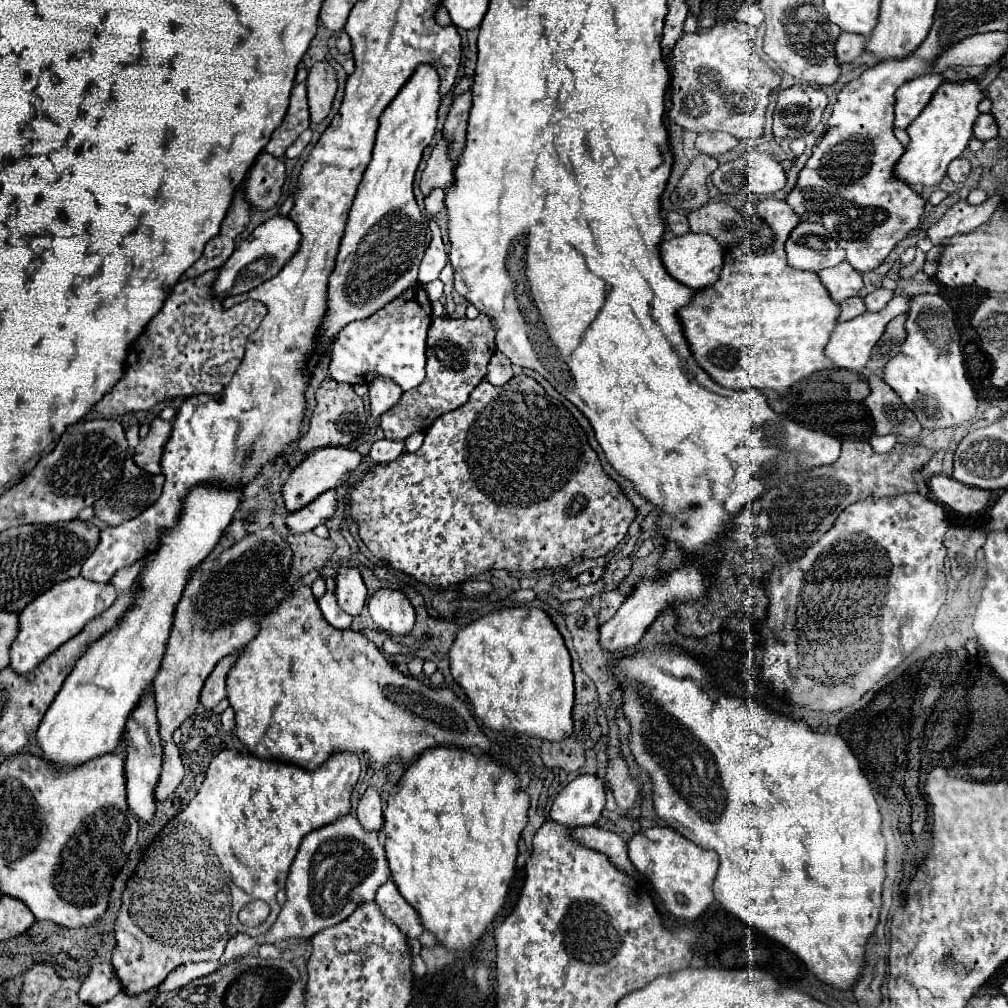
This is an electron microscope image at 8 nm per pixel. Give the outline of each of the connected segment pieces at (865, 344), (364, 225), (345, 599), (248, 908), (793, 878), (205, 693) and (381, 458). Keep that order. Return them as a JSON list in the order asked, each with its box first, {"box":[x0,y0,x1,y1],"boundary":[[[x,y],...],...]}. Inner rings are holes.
[{"box":[825,298,909,370],"boundary":[[[895,298],[891,300],[883,310],[879,312],[863,312],[861,316],[853,318],[853,320],[847,320],[847,322],[841,322],[835,326],[833,334],[831,334],[831,340],[829,344],[825,346],[825,356],[837,366],[837,368],[847,368],[847,370],[861,370],[869,356],[871,356],[871,350],[873,346],[877,344],[877,340],[881,338],[881,334],[885,332],[885,326],[889,320],[893,320],[895,316],[899,314],[905,314],[905,308],[909,306],[909,298]]]},{"box":[313,66,439,356],"boundary":[[[419,66],[383,110],[373,158],[349,210],[337,262],[329,276],[327,312],[319,324],[313,356],[325,356],[329,344],[349,322],[373,316],[407,288],[419,284],[417,272],[427,246],[427,224],[413,196],[413,176],[425,146],[433,140],[439,104],[439,74],[431,66]]]},{"box":[335,564,367,616],"boundary":[[[347,564],[337,566],[335,598],[337,598],[337,604],[351,616],[357,616],[363,610],[367,588],[355,566],[347,566]]]},{"box":[238,900,270,927],"boundary":[[[261,900],[247,904],[238,915],[239,921],[245,926],[256,927],[263,923],[270,913],[270,907]]]},{"box":[613,644,885,990],"boundary":[[[661,644],[655,652],[639,654],[637,658],[613,658],[613,672],[617,674],[617,682],[623,688],[623,710],[627,720],[631,722],[631,750],[635,762],[643,772],[647,772],[653,780],[653,804],[655,812],[661,820],[667,822],[681,836],[691,840],[693,844],[713,850],[719,856],[719,872],[713,882],[715,900],[733,916],[739,916],[743,922],[755,926],[767,938],[783,944],[791,952],[795,952],[801,962],[817,976],[817,980],[837,988],[849,990],[855,986],[859,976],[863,974],[865,962],[865,944],[875,934],[879,924],[881,910],[881,888],[885,880],[885,838],[881,834],[881,812],[875,802],[875,794],[871,790],[869,780],[863,776],[857,758],[841,736],[817,734],[805,722],[797,722],[779,714],[769,712],[754,700],[731,698],[711,682],[710,673],[703,664],[689,654],[677,652],[673,646]]]},{"box":[201,654,237,710],"boundary":[[[231,654],[223,660],[217,662],[217,666],[213,668],[213,672],[209,674],[209,678],[205,680],[205,686],[201,690],[201,704],[205,710],[211,710],[215,704],[219,704],[227,692],[225,692],[225,676],[229,672],[229,668],[233,666],[233,660],[237,660],[237,654]]]},{"box":[371,440,405,464],"boundary":[[[377,440],[373,446],[371,446],[371,460],[375,464],[381,464],[381,462],[391,462],[397,458],[397,454],[401,454],[405,450],[405,444],[401,440]]]}]

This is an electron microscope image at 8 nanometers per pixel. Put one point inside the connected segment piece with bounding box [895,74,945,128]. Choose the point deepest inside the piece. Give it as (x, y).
(913, 96)

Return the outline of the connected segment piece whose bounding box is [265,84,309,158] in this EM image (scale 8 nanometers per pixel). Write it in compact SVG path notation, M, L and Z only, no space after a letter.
M295 84L291 90L289 110L281 122L281 126L271 134L269 144L265 146L265 152L281 158L293 140L309 128L309 106L307 106L307 90L305 84Z

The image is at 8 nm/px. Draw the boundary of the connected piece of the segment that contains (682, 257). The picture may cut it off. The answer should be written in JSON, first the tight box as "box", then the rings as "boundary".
{"box":[661,232,723,290],"boundary":[[[687,232],[683,236],[673,236],[661,242],[661,262],[667,274],[675,278],[679,284],[693,290],[705,288],[707,284],[713,284],[713,280],[717,280],[721,272],[721,256],[723,256],[723,248],[709,234]]]}

